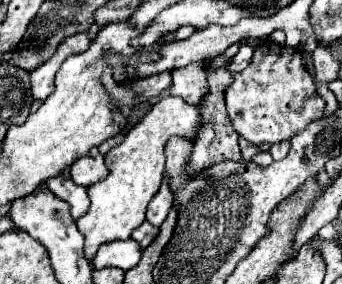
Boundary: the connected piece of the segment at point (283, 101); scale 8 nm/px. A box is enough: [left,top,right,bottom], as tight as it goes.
[226,42,326,144]

